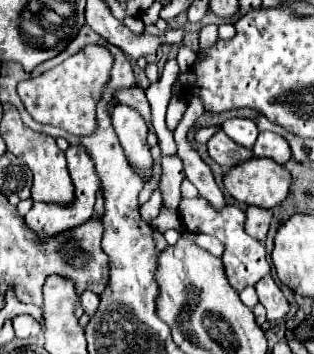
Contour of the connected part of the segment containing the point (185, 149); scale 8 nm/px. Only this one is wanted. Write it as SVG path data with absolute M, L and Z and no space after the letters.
M194 97L180 121L180 125L176 127L174 131L174 141L176 141L176 147L178 147L178 157L182 159L184 163L184 173L186 177L194 183L194 187L200 191L200 197L206 197L208 203L212 203L212 207L216 211L220 211L226 201L224 201L224 195L222 191L218 189L214 177L212 177L212 171L210 167L202 161L202 157L196 153L194 145L190 143L188 139L188 133L192 129L192 125L196 123L196 119L204 113L204 107L202 103Z

